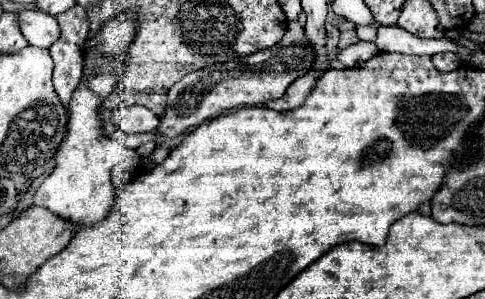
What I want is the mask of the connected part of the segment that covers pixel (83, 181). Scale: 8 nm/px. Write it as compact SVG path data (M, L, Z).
M99 74L91 76L85 84L79 84L71 96L69 106L69 126L67 136L57 152L57 166L39 186L33 204L45 206L53 214L73 222L75 228L85 228L101 222L109 216L113 208L115 192L111 188L111 172L119 164L139 164L139 154L127 148L119 140L111 140L103 136L101 120L99 120L99 104L117 84L117 76Z

